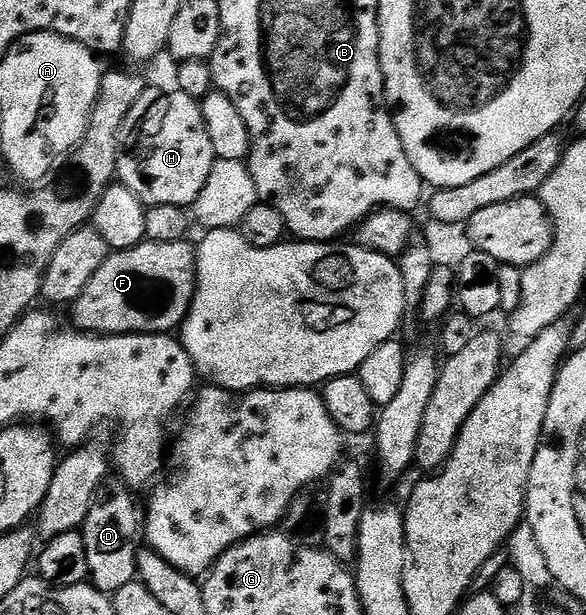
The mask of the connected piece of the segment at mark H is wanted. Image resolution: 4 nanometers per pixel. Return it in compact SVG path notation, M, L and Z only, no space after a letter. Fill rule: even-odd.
M144 87L141 98L137 98L133 110L129 110L117 142L117 180L133 190L133 194L137 194L145 206L177 206L186 209L194 205L197 194L201 194L201 186L205 186L205 178L209 178L209 170L213 170L217 157L213 142L209 142L209 130L205 130L200 101L178 90L170 91Z

